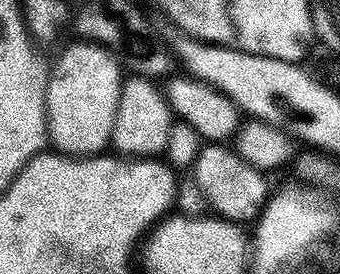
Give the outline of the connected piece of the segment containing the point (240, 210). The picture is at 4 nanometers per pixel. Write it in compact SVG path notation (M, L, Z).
M230 144L203 145L198 159L194 161L192 175L202 198L211 206L217 217L225 218L228 222L239 224L253 223L266 207L268 189L266 190L267 175L261 170L252 168L248 160L244 160Z

